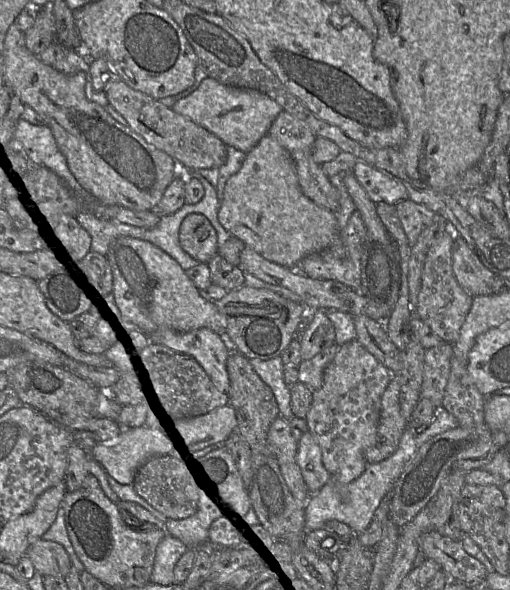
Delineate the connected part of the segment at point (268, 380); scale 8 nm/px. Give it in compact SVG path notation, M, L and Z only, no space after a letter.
M281 356L273 359L249 359L257 374L271 388L278 404L280 417L290 421L294 414L291 408L291 394L284 380L284 365Z

